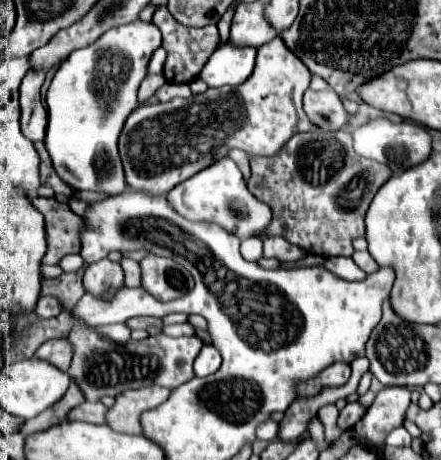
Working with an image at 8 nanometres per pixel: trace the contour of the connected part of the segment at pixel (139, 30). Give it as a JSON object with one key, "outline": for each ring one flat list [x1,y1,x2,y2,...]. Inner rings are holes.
{"outline":[[136,19,106,31,94,45,72,51,58,67,46,93,48,127,44,143,58,177,76,191,102,191,110,197,126,191,118,137,126,117,138,107,138,87,146,77,152,53,160,45,160,29,154,23],[106,55,122,59,104,59]]}

